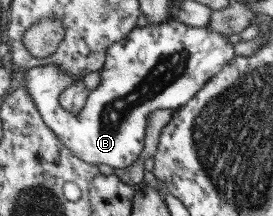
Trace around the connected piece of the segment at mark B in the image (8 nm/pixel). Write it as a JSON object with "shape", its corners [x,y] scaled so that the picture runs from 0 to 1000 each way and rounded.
{"shape":[[[634,88],[601,111],[498,125],[399,222],[366,384],[330,426],[297,528],[238,509],[220,481],[220,431],[278,384],[220,306],[168,296],[99,319],[77,389],[95,389],[154,546],[242,685],[330,759],[454,778],[491,759],[527,704],[535,574],[557,519],[579,500],[648,509],[696,472],[755,375],[857,264],[853,204],[828,176],[762,116],[707,125]]]}

